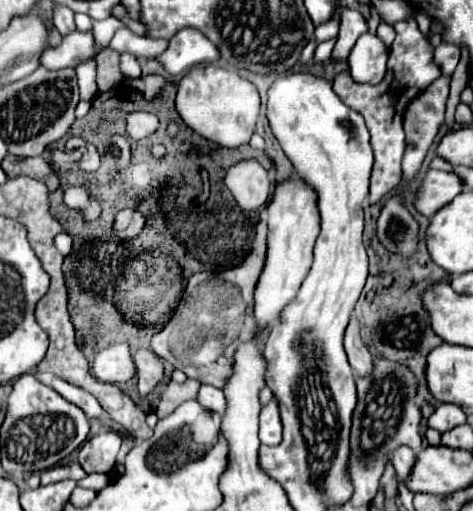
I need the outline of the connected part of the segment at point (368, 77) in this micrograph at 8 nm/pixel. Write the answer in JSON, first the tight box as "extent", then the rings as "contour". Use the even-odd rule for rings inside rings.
{"extent":[349,32,388,84],"contour":[[[365,32],[349,54],[349,70],[355,82],[379,84],[385,77],[388,59],[387,46],[377,34]]]}

